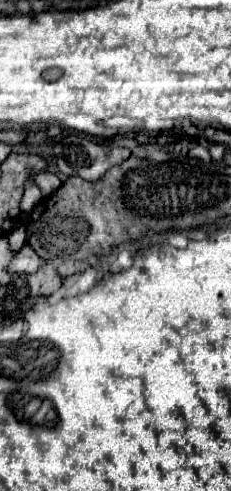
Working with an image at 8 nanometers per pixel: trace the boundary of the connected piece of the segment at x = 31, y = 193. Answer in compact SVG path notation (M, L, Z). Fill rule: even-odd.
M26 182L26 194L22 198L22 214L30 214L32 208L40 202L42 192L34 182Z

